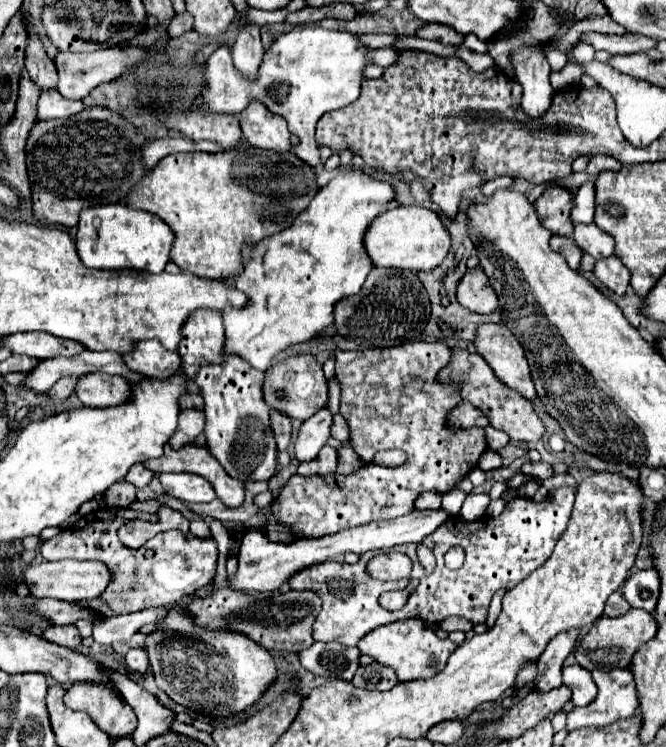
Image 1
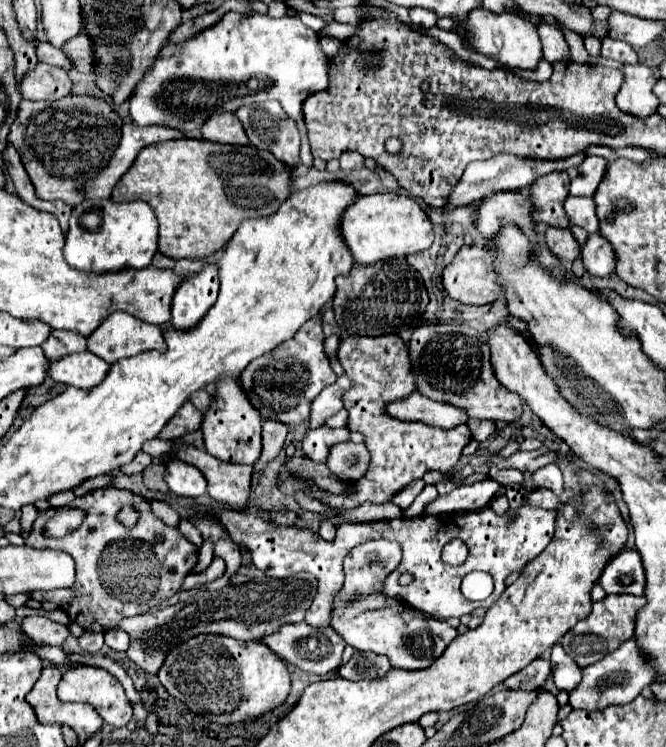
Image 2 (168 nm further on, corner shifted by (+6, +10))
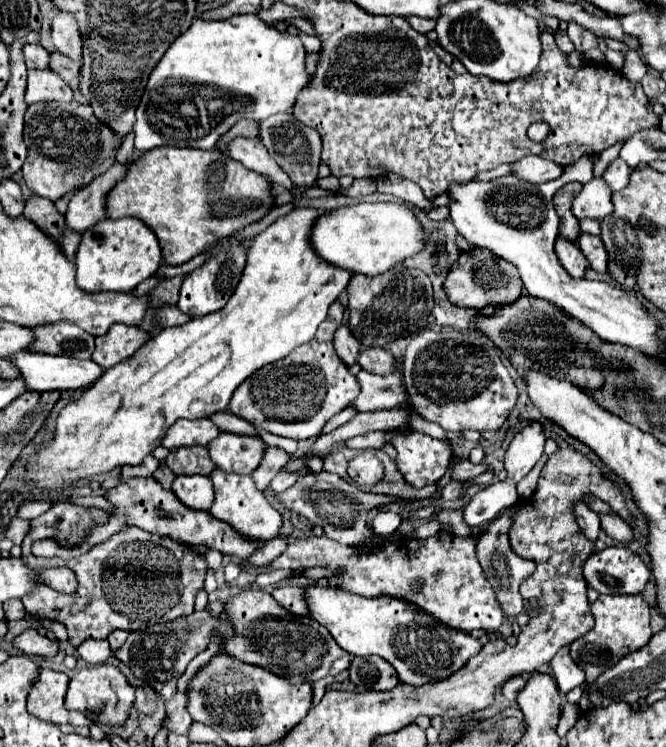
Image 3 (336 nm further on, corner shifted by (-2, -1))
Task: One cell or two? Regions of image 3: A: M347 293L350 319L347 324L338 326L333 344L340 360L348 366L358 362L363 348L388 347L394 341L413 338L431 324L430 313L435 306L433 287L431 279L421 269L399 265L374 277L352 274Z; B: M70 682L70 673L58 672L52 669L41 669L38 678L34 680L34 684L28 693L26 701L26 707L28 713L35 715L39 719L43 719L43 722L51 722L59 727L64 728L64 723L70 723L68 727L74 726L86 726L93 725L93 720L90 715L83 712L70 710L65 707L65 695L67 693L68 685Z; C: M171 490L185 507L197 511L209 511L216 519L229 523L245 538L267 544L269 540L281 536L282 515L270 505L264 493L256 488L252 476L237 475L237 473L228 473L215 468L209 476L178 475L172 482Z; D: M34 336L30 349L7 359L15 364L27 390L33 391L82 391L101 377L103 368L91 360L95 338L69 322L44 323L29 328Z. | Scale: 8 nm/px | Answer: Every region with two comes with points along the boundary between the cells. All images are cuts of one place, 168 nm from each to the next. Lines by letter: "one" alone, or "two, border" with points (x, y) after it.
A: two, border (348, 323), (349, 329), (363, 347)
B: one
C: two, border (209, 475), (214, 491), (214, 497), (209, 510)
D: two, border (30, 350), (60, 355), (90, 360)

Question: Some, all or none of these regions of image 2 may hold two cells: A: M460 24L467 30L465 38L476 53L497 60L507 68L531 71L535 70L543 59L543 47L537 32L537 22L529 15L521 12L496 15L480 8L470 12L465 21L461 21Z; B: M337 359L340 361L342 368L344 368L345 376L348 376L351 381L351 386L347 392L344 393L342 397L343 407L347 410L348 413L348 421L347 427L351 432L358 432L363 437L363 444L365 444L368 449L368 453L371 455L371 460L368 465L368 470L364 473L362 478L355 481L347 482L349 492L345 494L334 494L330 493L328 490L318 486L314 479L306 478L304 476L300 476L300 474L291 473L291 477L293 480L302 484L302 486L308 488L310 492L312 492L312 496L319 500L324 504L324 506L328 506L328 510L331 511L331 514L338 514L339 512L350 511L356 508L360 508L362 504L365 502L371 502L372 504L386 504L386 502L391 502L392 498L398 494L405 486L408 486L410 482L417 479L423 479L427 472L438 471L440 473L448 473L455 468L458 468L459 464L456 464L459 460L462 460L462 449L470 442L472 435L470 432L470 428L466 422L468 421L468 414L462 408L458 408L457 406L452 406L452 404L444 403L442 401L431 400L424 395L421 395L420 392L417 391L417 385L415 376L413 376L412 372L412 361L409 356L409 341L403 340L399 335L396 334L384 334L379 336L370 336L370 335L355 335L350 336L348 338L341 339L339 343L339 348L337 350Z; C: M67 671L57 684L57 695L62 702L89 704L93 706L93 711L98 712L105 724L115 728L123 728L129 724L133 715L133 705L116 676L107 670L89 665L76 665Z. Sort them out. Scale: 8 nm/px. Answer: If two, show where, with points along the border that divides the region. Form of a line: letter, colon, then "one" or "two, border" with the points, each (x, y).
A: one
B: two, border (417, 391), (393, 401), (386, 408), (390, 415), (442, 428), (465, 424)
C: one

